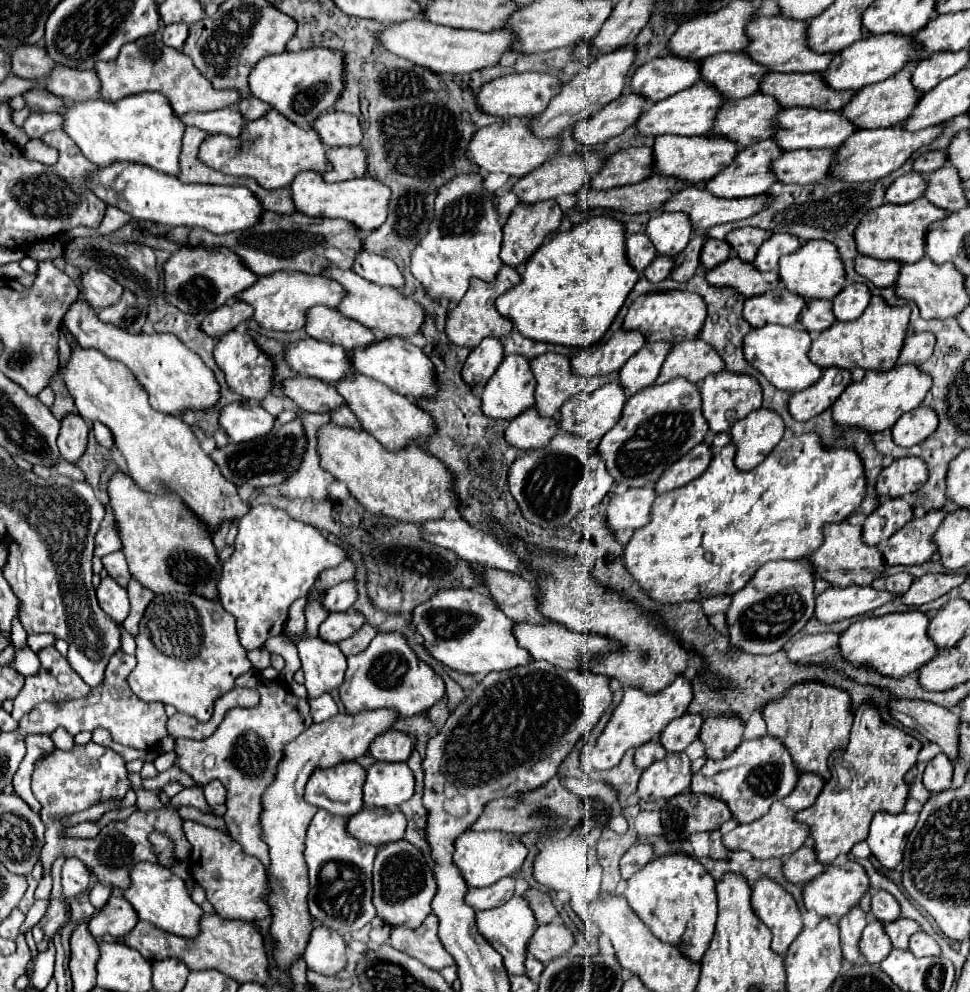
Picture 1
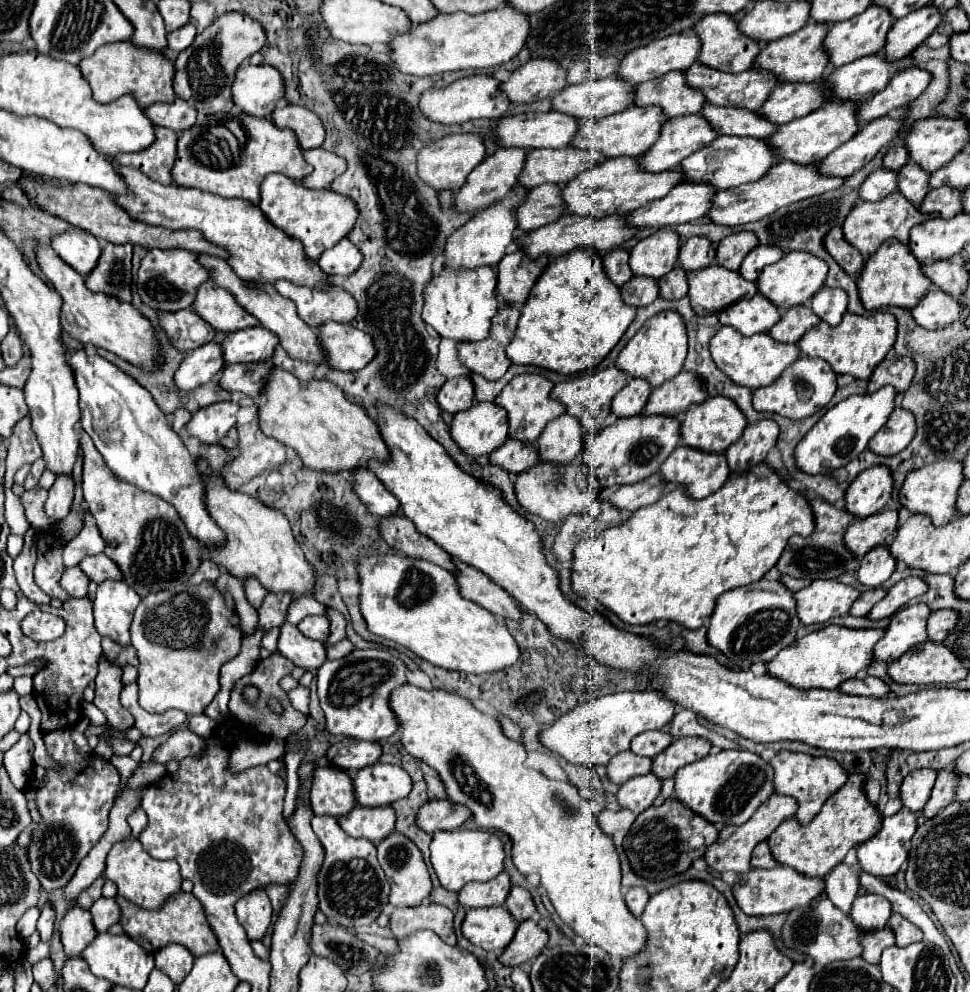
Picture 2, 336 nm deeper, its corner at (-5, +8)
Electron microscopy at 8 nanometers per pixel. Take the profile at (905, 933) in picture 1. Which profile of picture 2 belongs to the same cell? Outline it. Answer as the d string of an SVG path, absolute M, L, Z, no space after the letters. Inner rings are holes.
M883 928L883 930L877 930L877 932L867 932L861 938L861 946L863 946L861 956L865 958L865 962L879 964L881 952L887 946L893 946L893 944L895 944L895 938L893 938L893 932L889 928Z

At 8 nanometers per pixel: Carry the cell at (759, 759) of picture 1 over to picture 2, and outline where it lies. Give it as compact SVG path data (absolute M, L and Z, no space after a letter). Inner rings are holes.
M723 750L719 754L709 754L707 758L677 770L673 780L675 798L711 824L741 826L773 794L773 768L761 756L747 750Z

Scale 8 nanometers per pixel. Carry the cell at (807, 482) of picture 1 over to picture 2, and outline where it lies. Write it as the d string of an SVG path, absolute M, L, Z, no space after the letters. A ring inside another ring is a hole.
M765 462L753 466L749 472L745 474L731 474L729 480L725 482L725 486L721 490L717 490L715 494L711 494L709 498L705 500L691 500L683 494L681 488L675 488L671 492L667 492L665 496L661 496L655 504L651 506L643 506L639 508L637 512L633 512L625 522L623 526L615 526L615 528L609 528L609 530L603 530L597 538L589 538L589 540L581 540L575 550L573 550L573 574L571 574L571 588L575 594L579 594L583 600L597 600L601 602L607 610L615 612L619 616L619 620L623 620L625 624L651 624L651 622L659 622L659 620L667 620L667 622L677 622L681 624L683 628L689 628L689 630L697 630L701 626L707 624L709 616L713 614L713 606L717 602L717 598L727 592L727 590L733 590L737 586L749 586L757 580L763 578L763 574L767 570L771 570L775 566L775 562L779 560L781 552L785 550L787 546L787 540L793 536L793 534L799 534L799 536L809 536L815 528L815 520L813 520L813 512L811 512L811 506L807 502L805 496L801 496L799 492L787 488L787 484L781 480L781 476L771 470Z

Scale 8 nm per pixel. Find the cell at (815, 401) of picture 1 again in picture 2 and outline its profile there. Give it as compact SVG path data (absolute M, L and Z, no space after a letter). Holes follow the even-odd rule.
M799 356L797 362L793 362L793 366L787 366L787 370L783 370L783 374L781 374L781 378L777 378L777 382L773 382L765 388L753 390L753 408L757 412L773 412L773 414L779 414L779 416L785 416L791 420L809 418L819 408L823 408L831 402L831 398L837 390L835 380L837 380L837 376L825 360Z

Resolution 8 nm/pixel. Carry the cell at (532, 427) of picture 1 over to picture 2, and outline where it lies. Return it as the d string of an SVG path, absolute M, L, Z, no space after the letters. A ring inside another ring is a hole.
M507 438L507 442L501 448L497 448L489 456L489 460L495 466L501 466L511 474L519 474L519 472L533 468L539 458L537 458L537 450L533 446L525 446L521 442L515 442L513 438Z

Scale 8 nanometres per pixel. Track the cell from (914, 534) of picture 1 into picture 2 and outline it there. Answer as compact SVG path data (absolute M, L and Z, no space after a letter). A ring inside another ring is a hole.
M877 546L863 556L857 570L857 580L867 588L877 588L893 574L895 564L897 560L889 554L889 548Z

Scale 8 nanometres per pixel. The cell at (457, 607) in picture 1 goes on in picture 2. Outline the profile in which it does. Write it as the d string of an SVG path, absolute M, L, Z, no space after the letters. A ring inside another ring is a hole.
M375 554L365 556L357 560L357 574L361 584L361 596L359 596L359 610L367 622L367 628L391 642L397 642L405 648L409 648L419 658L457 672L471 672L471 674L485 674L503 670L517 662L519 648L509 634L505 622L485 610L483 606L477 606L475 602L469 602L457 592L457 582L453 580L453 574L443 570L437 564L429 564L427 560L419 558L405 558L401 554Z

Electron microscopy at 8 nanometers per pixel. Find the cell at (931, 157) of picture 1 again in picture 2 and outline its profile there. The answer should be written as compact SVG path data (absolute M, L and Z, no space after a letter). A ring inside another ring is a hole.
M889 146L889 150L883 156L883 168L887 170L901 170L901 166L905 166L909 162L909 154L903 146Z

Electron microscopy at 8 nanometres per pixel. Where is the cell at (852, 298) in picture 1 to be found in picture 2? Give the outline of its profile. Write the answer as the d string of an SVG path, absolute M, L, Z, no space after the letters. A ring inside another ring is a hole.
M823 286L811 298L811 310L821 320L825 320L829 326L837 326L841 322L841 316L847 310L847 294L845 294L845 290Z

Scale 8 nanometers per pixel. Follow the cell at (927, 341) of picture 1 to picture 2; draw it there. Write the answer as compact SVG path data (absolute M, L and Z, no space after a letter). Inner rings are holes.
M901 358L901 360L883 360L871 374L867 392L875 392L881 386L891 384L897 392L905 392L911 384L911 378L915 374L915 364L911 358Z

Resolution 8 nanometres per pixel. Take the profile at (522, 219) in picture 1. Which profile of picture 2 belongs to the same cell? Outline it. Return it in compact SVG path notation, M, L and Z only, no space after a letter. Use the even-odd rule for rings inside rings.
M517 250L505 256L499 262L499 276L497 276L497 298L507 306L521 306L525 304L529 290L533 288L535 280L547 266L547 256L531 262L525 254Z

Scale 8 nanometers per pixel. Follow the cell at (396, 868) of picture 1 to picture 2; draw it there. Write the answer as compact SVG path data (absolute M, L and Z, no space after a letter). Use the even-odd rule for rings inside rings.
M397 832L389 834L377 846L377 858L379 858L379 864L385 870L387 882L391 886L389 902L393 906L397 906L397 908L401 908L401 906L419 906L421 902L425 902L429 898L429 892L431 892L429 870L425 866L423 854L417 850L417 846L413 846L413 842L409 842L409 838L405 838L403 834L397 834Z

